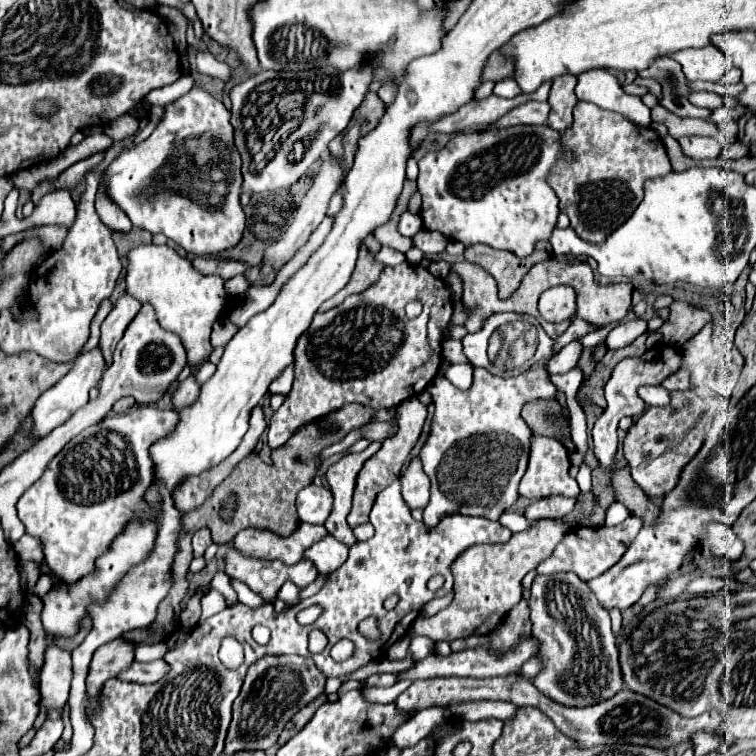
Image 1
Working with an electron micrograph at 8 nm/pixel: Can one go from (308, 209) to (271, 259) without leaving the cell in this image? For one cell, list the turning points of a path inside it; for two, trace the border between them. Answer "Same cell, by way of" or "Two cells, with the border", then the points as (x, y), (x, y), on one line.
Same cell, by way of (293, 236)

